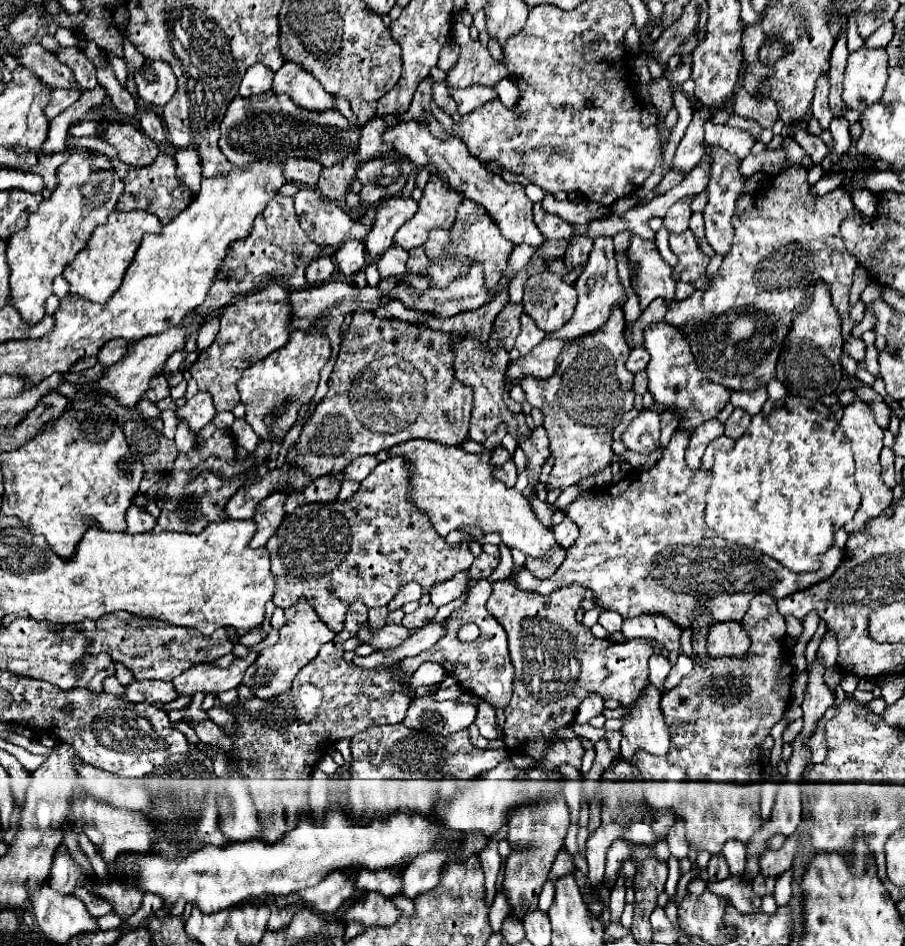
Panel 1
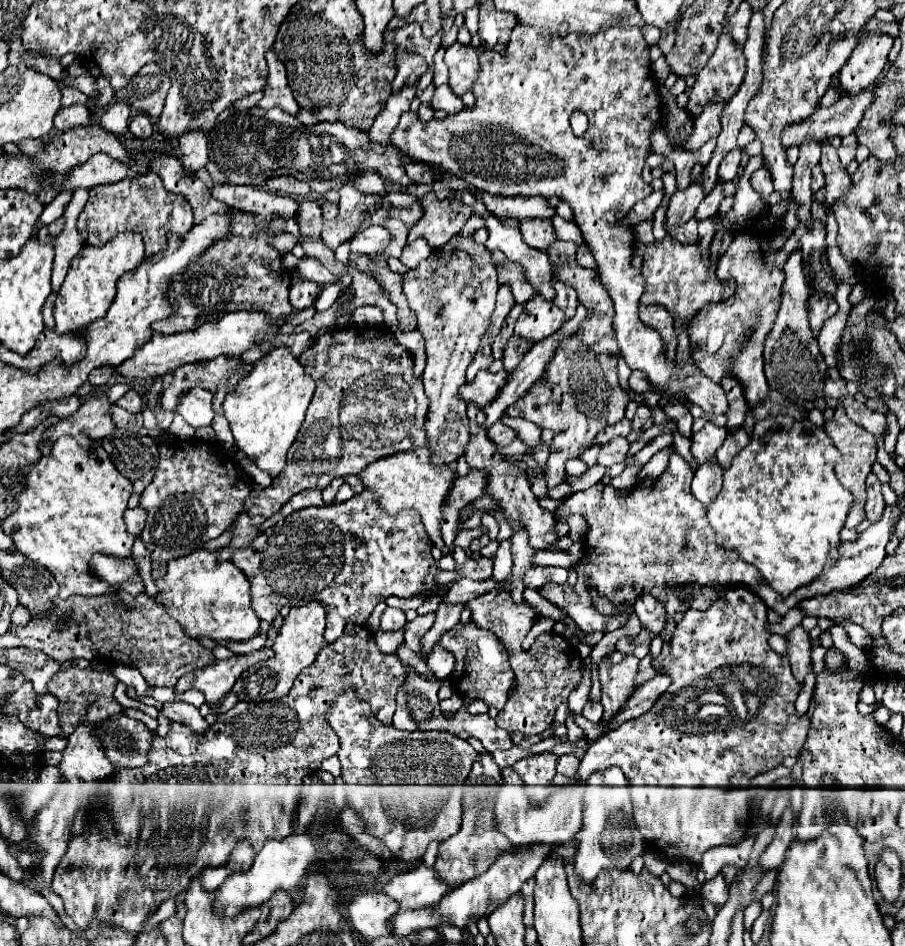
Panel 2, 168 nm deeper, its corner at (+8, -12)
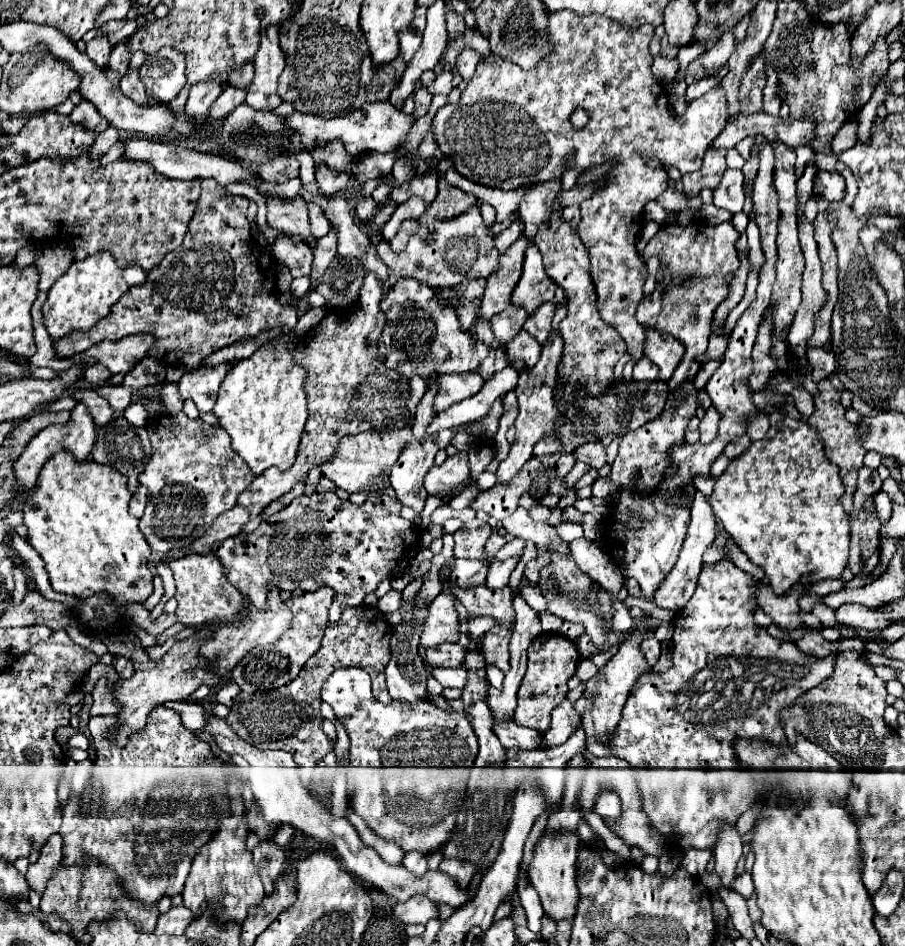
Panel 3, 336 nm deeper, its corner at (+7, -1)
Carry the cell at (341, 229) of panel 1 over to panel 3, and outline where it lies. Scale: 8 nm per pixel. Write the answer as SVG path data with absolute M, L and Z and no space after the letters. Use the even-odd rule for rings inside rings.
M409 198L405 204L397 206L397 210L393 212L393 216L389 218L389 222L381 230L383 240L391 240L405 220L417 220L425 212L425 208L427 206L425 206L425 202L421 198Z

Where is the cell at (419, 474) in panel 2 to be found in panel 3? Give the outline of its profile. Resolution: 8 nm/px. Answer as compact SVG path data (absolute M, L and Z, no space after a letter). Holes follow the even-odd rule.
M369 430L355 436L345 436L337 446L335 458L331 462L321 464L321 472L323 476L333 480L339 488L345 488L347 492L361 492L367 486L371 486L369 494L379 492L389 488L389 470L393 468L393 462L397 462L397 458L401 456L403 448L405 444L397 440L397 434L389 434L389 432Z

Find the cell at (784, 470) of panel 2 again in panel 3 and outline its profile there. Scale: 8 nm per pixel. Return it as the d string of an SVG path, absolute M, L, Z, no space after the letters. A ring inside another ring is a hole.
M785 416L781 422L777 422L777 426L771 426L767 430L763 440L753 442L745 454L741 454L739 458L729 462L727 470L715 482L715 488L713 488L713 494L711 494L711 506L713 506L713 512L719 520L719 524L733 536L735 544L749 556L749 560L753 564L757 564L759 568L765 570L765 574L769 576L773 592L775 594L785 594L803 574L811 574L809 584L813 584L817 580L823 580L823 578L839 578L843 574L843 570L847 566L847 556L849 556L849 516L845 514L845 510L839 502L843 492L845 492L845 484L843 484L843 478L841 478L841 470L825 458L825 448L823 448L821 438L817 438L817 430L813 430L813 426L809 426L803 420L795 420L791 416Z

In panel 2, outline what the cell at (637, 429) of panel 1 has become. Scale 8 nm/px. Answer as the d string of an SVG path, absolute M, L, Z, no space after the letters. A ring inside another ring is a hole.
M616 437L616 439L612 439L610 443L606 443L606 445L600 449L598 465L610 467L610 465L614 465L614 463L624 463L626 453L628 453L628 447L630 447L630 443L626 441L626 437Z

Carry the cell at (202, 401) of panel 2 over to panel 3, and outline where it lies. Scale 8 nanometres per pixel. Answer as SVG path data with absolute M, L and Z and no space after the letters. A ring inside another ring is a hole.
M219 364L211 368L191 370L179 380L181 400L193 400L199 412L213 412L213 402L217 400L217 390L225 380L231 364Z

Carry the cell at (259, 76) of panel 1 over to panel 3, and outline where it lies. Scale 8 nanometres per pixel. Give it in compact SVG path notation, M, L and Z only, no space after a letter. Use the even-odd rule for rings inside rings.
M225 86L225 90L221 92L221 96L213 102L211 110L209 110L209 116L213 120L219 120L223 116L227 116L229 112L232 112L245 102L245 96L247 96L247 88L235 88L235 86Z

